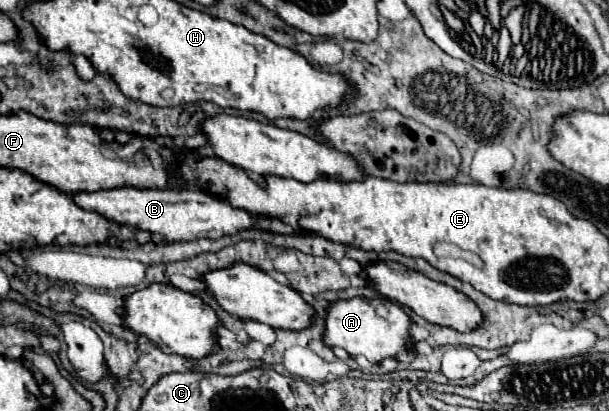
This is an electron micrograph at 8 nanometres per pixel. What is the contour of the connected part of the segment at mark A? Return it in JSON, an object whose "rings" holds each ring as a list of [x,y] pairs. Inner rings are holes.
{"rings":[[[335,299],[327,307],[323,343],[329,347],[341,347],[351,357],[365,357],[371,363],[379,363],[385,357],[395,357],[397,351],[413,351],[409,329],[411,319],[399,305],[395,305],[389,299]]]}

